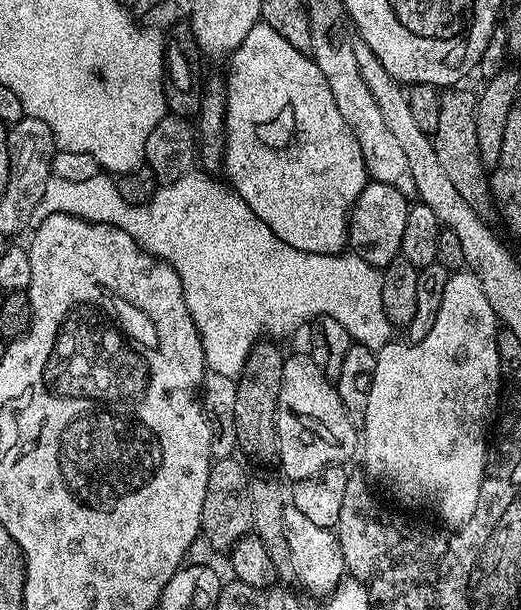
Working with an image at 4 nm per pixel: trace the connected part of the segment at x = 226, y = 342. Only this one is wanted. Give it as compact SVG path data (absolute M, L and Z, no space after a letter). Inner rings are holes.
M194 169L187 172L183 177L179 177L173 183L158 186L156 193L145 203L129 203L123 197L120 186L114 180L112 183L105 176L105 173L98 173L98 175L91 177L87 181L63 181L63 177L52 174L47 181L47 189L44 191L39 205L35 205L32 222L34 224L42 223L44 219L51 217L55 213L63 213L64 215L74 215L80 219L86 219L92 223L106 223L112 227L123 229L148 255L153 255L169 267L173 267L179 277L179 281L183 285L183 297L187 301L187 309L195 321L197 332L201 338L206 368L215 373L223 373L223 377L238 378L244 367L245 358L251 353L251 349L256 343L264 340L266 337L289 335L296 327L302 326L301 328L304 328L306 324L314 319L318 319L321 315L335 317L335 321L339 321L339 325L343 325L347 329L349 338L353 343L361 343L364 347L370 347L372 351L378 352L382 347L386 347L391 342L394 338L395 328L391 320L387 317L387 309L383 309L383 281L381 280L381 271L378 268L373 267L367 261L363 261L363 257L352 253L342 253L339 255L307 253L303 249L295 249L291 245L287 245L287 241L283 241L279 237L275 237L275 233L271 233L271 229L266 223L237 196L237 192L232 187L226 185L224 182L221 182L221 184L217 180L212 179L212 177L214 177L212 174L206 173L204 170Z

